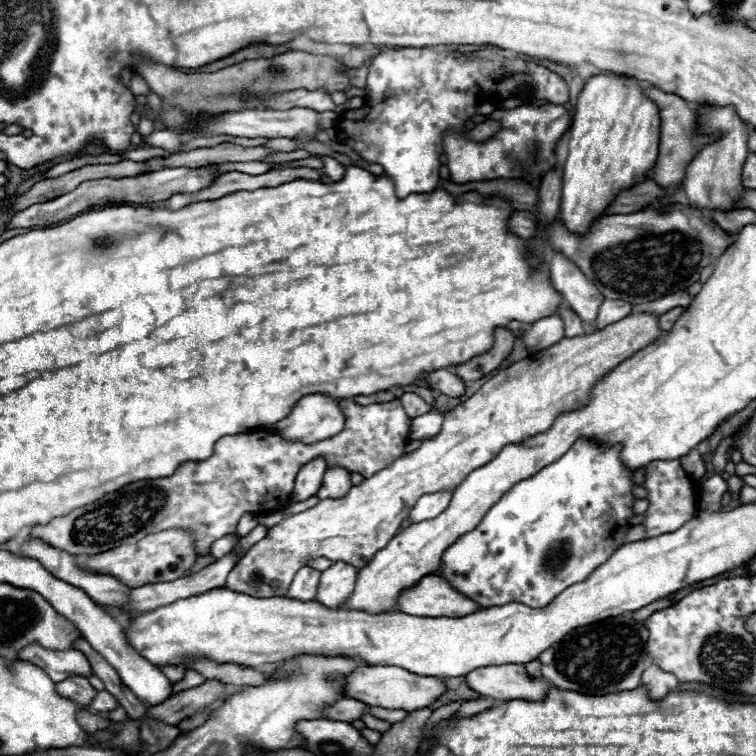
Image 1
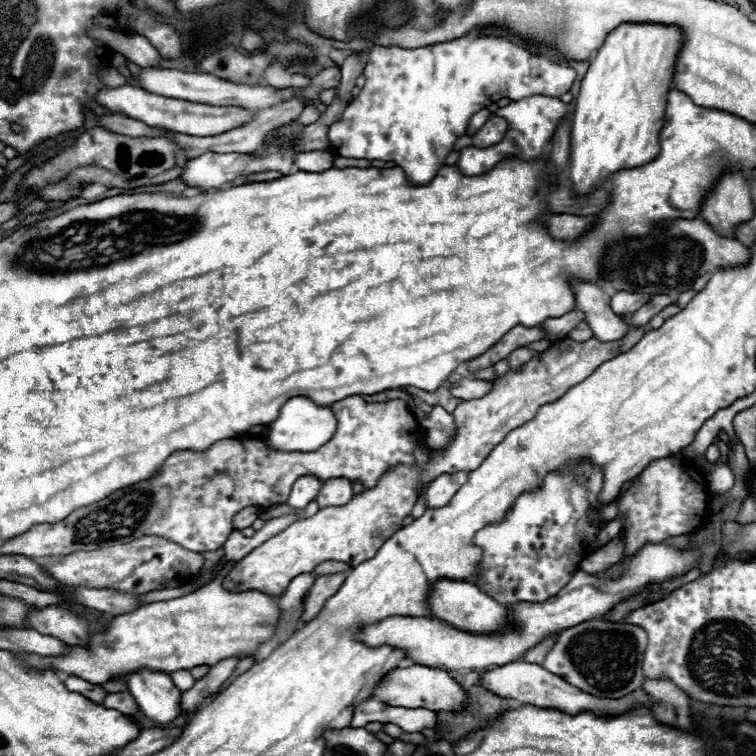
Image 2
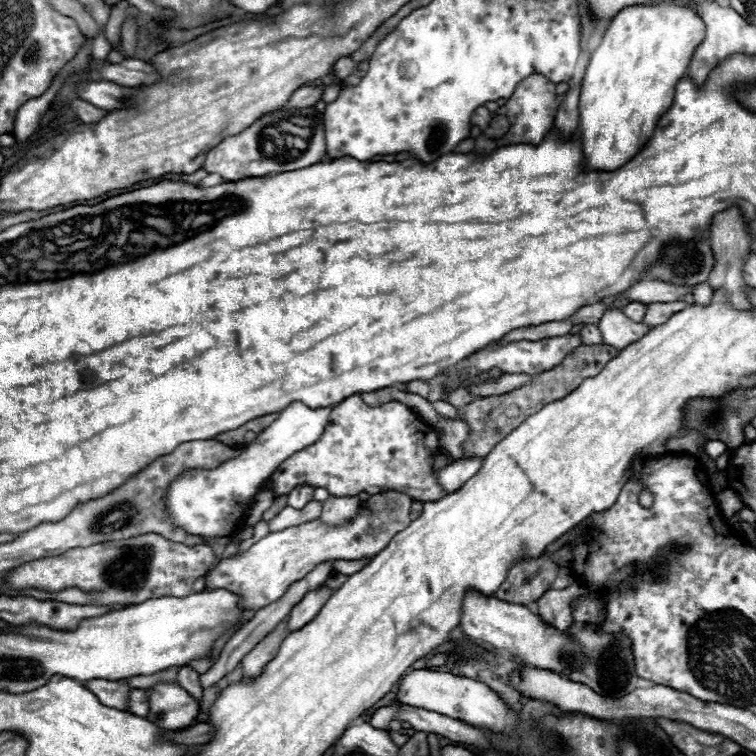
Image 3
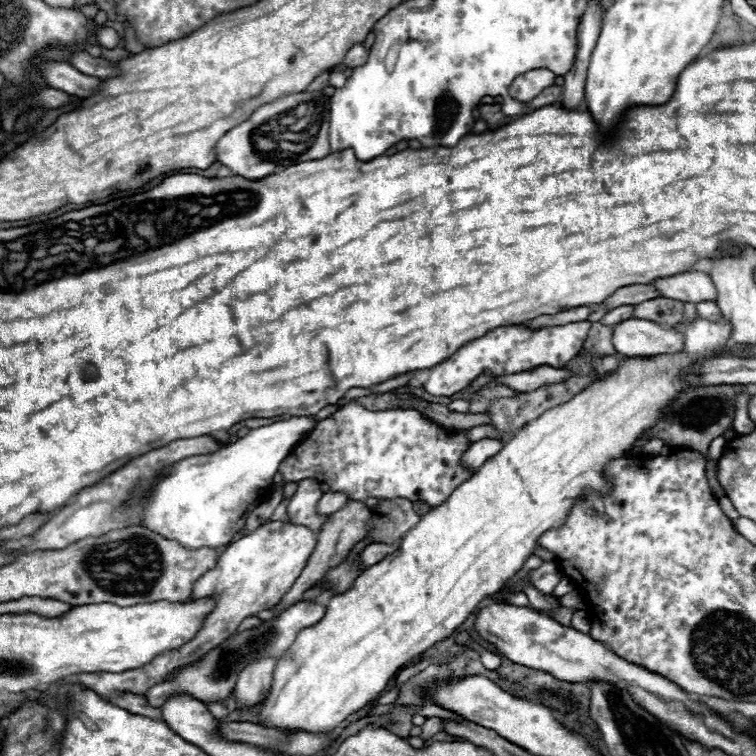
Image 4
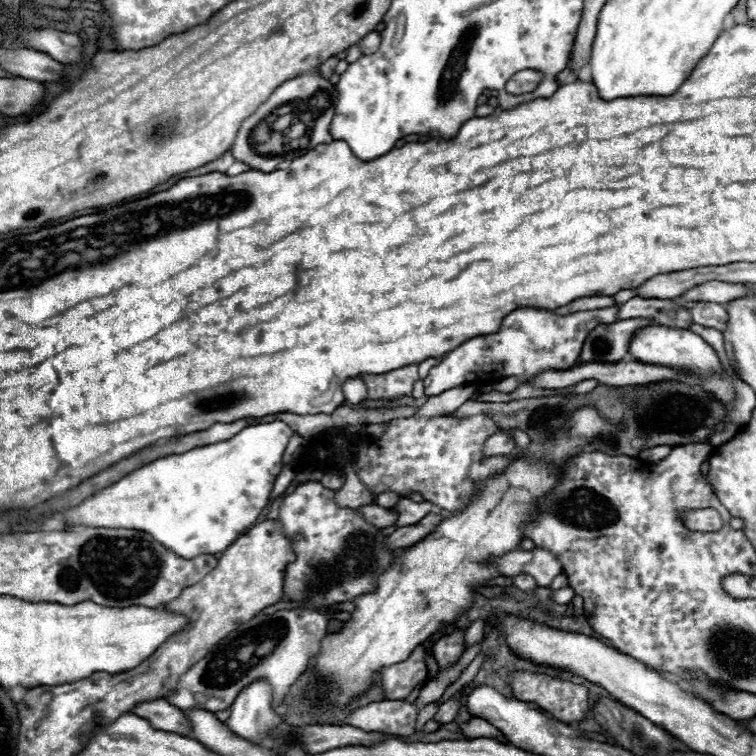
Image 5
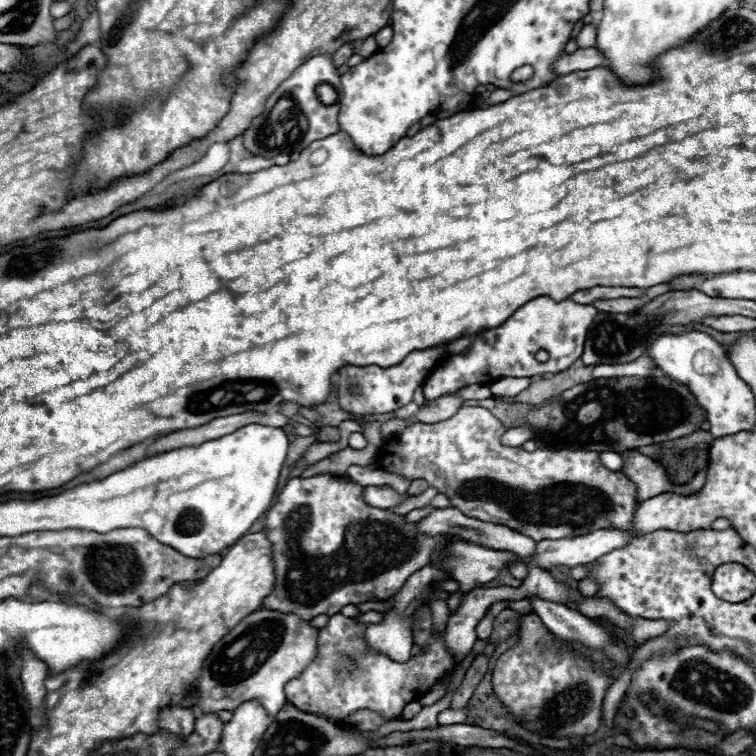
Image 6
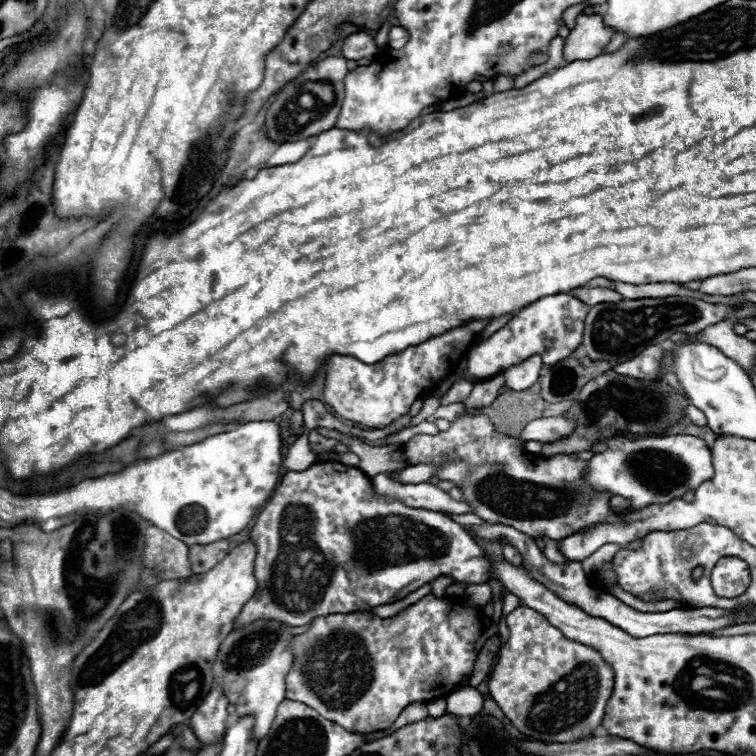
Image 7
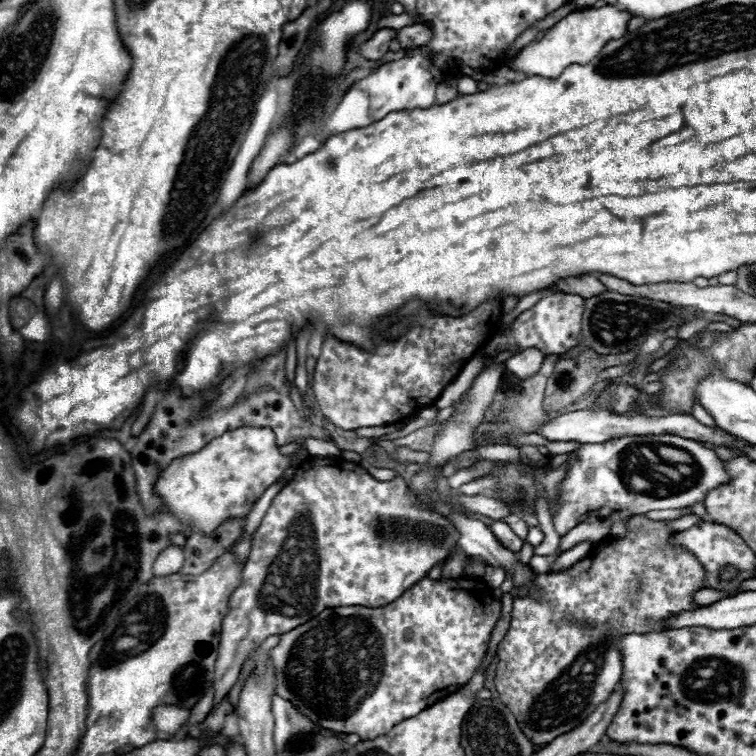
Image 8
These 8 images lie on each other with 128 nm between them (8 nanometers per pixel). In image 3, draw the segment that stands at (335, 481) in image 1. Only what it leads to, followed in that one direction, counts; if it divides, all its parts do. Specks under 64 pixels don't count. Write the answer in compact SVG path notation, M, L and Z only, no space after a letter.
M328 496L322 504L322 520L328 524L342 524L348 522L360 508L358 496Z

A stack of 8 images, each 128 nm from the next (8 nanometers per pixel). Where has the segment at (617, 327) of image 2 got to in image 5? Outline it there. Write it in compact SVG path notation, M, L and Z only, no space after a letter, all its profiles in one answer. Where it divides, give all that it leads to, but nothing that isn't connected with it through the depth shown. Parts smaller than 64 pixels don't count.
M646 326L646 328L638 328L638 332L634 332L634 336L630 338L630 356L634 356L636 360L642 360L644 364L662 364L662 366L684 366L684 368L692 368L698 372L698 382L702 384L704 390L712 392L716 398L720 398L728 408L734 400L734 388L732 388L732 380L730 376L724 372L716 352L712 350L710 344L706 344L698 334L690 332L690 330L680 330L680 328L668 328L668 326Z

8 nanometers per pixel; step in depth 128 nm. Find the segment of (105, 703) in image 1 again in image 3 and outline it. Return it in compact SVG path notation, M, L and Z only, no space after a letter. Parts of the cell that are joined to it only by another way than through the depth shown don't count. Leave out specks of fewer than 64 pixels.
M132 690L128 696L128 712L136 716L148 714L148 694L146 690Z

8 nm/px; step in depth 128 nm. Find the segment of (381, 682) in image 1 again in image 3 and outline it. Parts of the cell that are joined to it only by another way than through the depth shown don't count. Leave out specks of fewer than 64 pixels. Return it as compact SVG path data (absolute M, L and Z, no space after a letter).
M426 668L408 672L400 680L396 700L400 704L414 704L416 708L430 708L432 712L442 712L444 716L454 716L456 720L466 720L468 724L484 726L496 732L510 732L516 726L516 716L486 684L454 676L450 672L436 672Z

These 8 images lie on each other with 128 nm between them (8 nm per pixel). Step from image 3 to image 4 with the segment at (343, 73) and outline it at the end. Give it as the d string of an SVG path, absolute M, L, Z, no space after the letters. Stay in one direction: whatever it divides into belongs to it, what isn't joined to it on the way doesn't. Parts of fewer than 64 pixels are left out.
M356 44L346 52L342 64L346 68L356 68L356 66L362 66L366 62L366 58L368 58L368 50L364 48L364 44Z

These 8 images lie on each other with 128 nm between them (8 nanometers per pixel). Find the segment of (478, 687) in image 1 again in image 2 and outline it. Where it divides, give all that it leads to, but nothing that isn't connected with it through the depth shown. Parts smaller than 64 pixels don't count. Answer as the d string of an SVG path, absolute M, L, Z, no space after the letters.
M510 662L510 664L486 670L482 674L482 686L490 688L490 692L494 692L500 698L510 698L520 704L532 704L538 708L556 708L556 710L562 710L568 714L578 714L582 710L592 710L596 714L620 714L620 712L630 710L634 704L650 706L650 698L642 690L630 692L628 696L622 696L618 700L600 700L600 698L594 698L594 696L570 686L560 676L544 670L542 666L526 664L526 662Z

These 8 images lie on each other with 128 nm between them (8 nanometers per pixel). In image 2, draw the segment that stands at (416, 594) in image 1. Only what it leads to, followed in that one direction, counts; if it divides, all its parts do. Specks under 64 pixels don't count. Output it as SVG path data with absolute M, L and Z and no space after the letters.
M446 578L438 580L434 584L434 588L430 590L428 606L430 606L432 616L442 618L442 620L454 624L456 628L470 630L470 632L476 632L476 634L478 632L482 634L482 632L496 632L496 630L500 630L506 624L506 612L508 612L508 606L498 604L496 600L486 596L474 584L458 582L458 580L446 580Z

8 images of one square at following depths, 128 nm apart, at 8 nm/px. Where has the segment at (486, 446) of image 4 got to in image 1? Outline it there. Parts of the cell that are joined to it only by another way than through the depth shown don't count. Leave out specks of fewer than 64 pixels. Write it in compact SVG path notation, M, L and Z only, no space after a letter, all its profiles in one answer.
M436 492L436 494L424 494L416 504L414 508L410 510L410 516L408 520L410 522L422 522L422 520L430 520L434 516L438 516L442 510L448 508L450 504L450 498L452 498L452 492Z

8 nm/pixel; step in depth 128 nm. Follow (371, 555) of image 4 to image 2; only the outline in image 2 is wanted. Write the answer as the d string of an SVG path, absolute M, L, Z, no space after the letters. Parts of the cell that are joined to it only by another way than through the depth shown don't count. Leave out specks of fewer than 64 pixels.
M326 560L322 564L318 564L318 568L314 568L314 572L318 576L324 576L324 574L332 574L332 572L350 572L352 568L344 562L336 562L336 560Z

